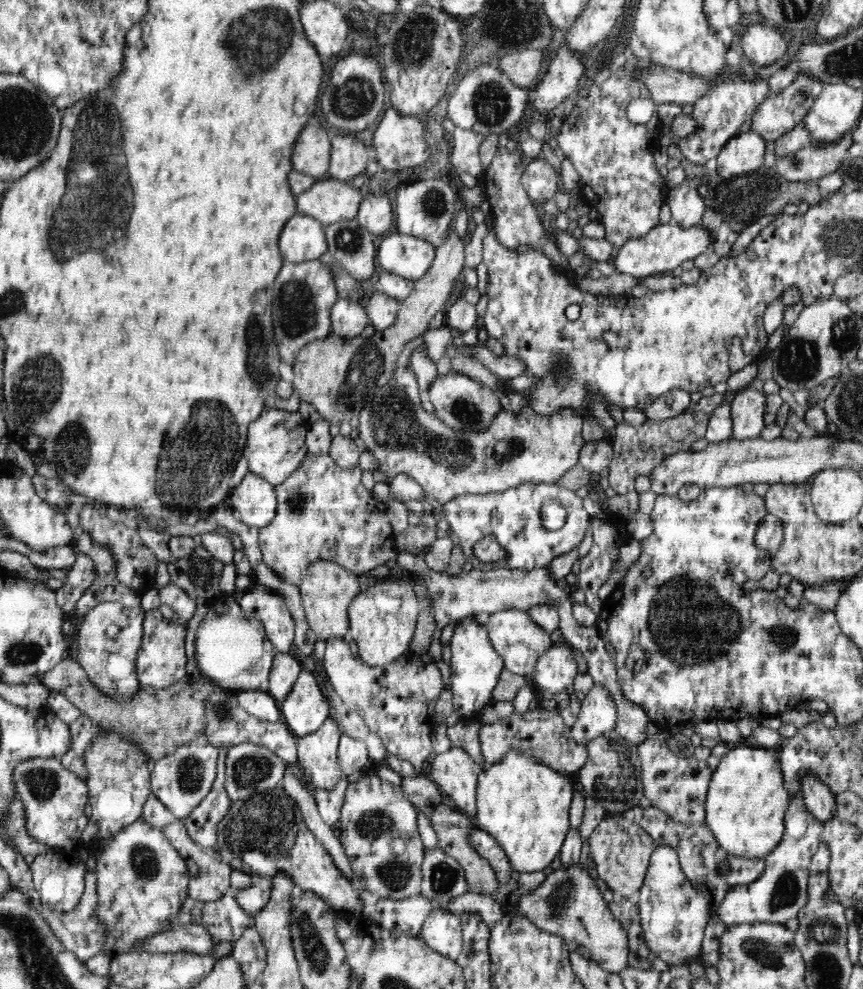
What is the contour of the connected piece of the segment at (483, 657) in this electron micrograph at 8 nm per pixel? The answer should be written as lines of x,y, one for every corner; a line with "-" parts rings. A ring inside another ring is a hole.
473,617
461,619
456,623
454,635
449,643
452,653
449,668
453,710
459,714
462,722
476,722
480,718
481,708
494,699
492,692
505,668
503,660
498,656
498,652
494,651
485,625
476,622

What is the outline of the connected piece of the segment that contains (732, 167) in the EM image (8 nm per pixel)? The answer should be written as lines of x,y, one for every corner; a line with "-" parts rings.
750,130
738,133
725,144
717,156
717,172
722,178
753,173
764,165
766,141

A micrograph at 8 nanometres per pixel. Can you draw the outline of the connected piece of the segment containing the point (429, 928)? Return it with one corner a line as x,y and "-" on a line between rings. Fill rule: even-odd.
435,907
421,928
424,942
442,956
456,960
463,949
460,918
448,910

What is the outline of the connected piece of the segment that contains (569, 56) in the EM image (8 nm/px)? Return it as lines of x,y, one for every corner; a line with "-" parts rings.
562,46
554,60
550,62
548,70
546,70
545,76
538,81
535,88
535,100
534,106
536,112
540,114
551,114
552,109
556,108
558,104
564,102
566,98
572,98
573,94
577,92
578,80
584,78
585,71
584,65
582,65
582,56
571,52
567,46

